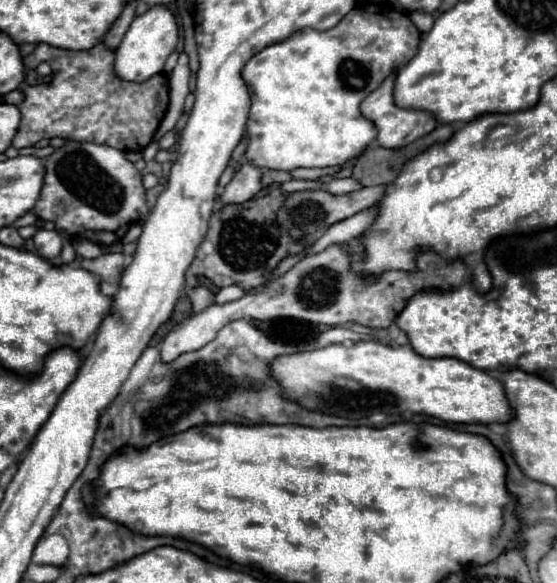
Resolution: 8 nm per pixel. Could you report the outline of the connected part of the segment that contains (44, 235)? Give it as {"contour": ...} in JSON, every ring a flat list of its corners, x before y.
{"contour":[[38,229,38,233,34,235,34,245,38,249,38,255,42,255,44,259,54,259,62,251,62,237,56,231]]}

